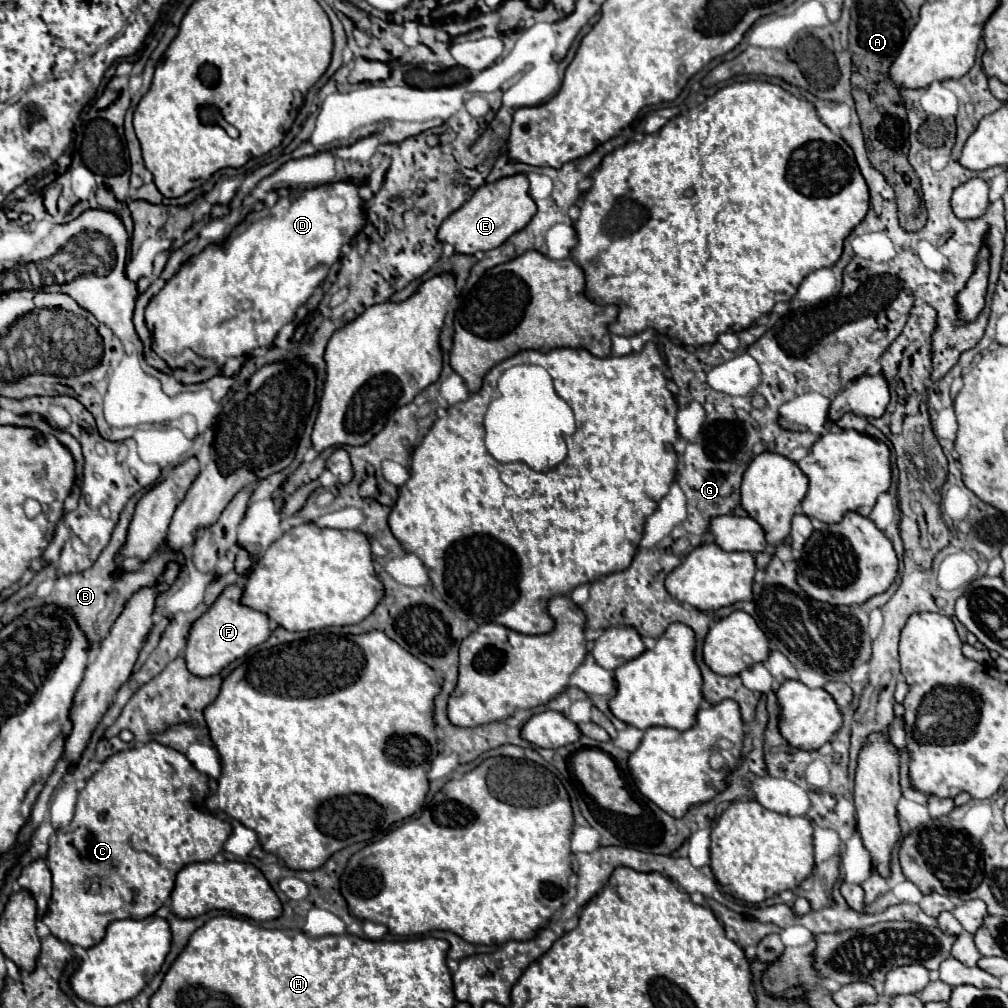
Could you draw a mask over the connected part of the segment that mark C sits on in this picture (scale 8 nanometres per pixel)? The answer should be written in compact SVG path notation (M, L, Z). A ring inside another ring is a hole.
M148 742L148 744L142 744L138 748L132 748L132 750L124 750L124 752L118 752L114 756L110 756L104 764L102 764L102 770L98 770L86 784L84 788L80 790L78 794L78 802L76 802L76 814L72 818L72 822L64 828L60 828L56 832L56 842L50 846L48 850L48 856L46 856L46 866L50 868L52 872L52 900L50 900L50 906L42 918L42 922L50 928L52 936L56 936L58 940L66 942L66 944L72 944L72 946L82 946L82 948L92 948L96 946L102 938L104 938L104 932L108 928L110 922L114 920L122 920L122 918L148 918L152 916L160 906L166 904L172 888L174 888L174 882L176 882L176 874L186 866L186 864L192 864L192 862L204 862L204 860L212 860L218 852L222 852L222 846L224 842L228 840L230 832L232 832L232 826L226 822L226 820L220 820L216 818L212 812L208 812L204 806L204 800L208 796L208 782L210 778L202 772L198 772L192 762L188 762L188 758L180 752L176 752L174 748L168 748L164 744L158 744L158 742Z

